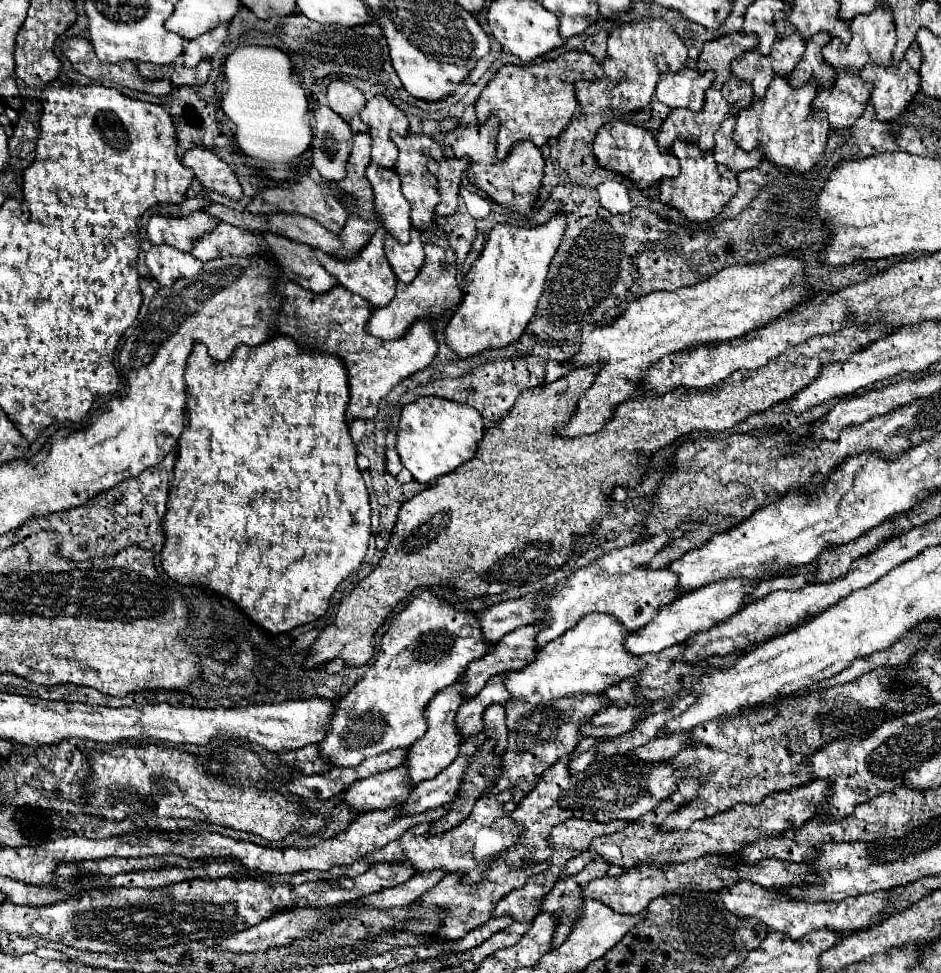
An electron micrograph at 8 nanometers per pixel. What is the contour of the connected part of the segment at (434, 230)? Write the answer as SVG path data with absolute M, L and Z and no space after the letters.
M432 225L424 231L420 231L422 243L426 249L426 261L418 273L418 277L412 283L398 283L394 299L380 309L372 311L372 319L368 321L368 333L380 337L380 339L398 339L402 337L408 327L420 319L420 317L432 317L436 319L444 309L456 309L456 305L462 299L460 283L456 281L458 269L456 269L456 253L448 243L448 235L442 227Z

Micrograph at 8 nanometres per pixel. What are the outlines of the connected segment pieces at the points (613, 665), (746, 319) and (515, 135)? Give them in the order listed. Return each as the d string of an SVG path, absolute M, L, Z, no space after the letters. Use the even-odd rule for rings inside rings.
M590 613L560 639L542 647L532 663L518 671L506 671L502 683L512 699L524 703L550 703L582 693L602 693L606 687L636 675L640 669L640 661L634 655L628 655L622 647L626 635L628 631L614 617Z
M782 255L774 257L762 263L752 265L736 265L726 267L712 275L706 281L696 283L696 287L682 287L680 291L656 291L648 293L632 303L628 303L624 315L616 317L614 323L608 325L584 325L584 337L580 341L580 351L564 361L564 365L570 367L588 367L598 365L598 373L594 377L592 387L580 397L574 415L570 415L568 423L560 429L560 435L564 437L576 437L576 435L590 435L602 429L602 425L610 419L614 407L630 397L634 397L634 391L646 373L646 367L660 361L666 355L692 349L696 345L708 345L716 341L728 341L736 339L772 319L782 315L784 311L798 305L808 295L806 283L804 283L804 265L794 255Z
M580 49L566 51L558 59L530 65L526 67L526 73L528 75L524 77L524 65L500 67L494 79L482 89L476 101L476 113L480 123L484 123L490 115L500 117L498 147L496 147L498 159L504 159L516 141L526 139L532 141L536 147L542 147L548 139L558 137L564 131L564 127L568 127L578 109L574 83L594 81L604 77L604 69L596 61L596 57Z

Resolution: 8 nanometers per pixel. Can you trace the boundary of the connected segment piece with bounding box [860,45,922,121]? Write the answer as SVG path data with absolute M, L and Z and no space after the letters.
M912 45L898 65L880 67L876 63L868 63L868 67L860 71L868 79L874 79L870 101L876 109L878 119L890 121L908 107L908 103L920 89L920 63L920 47Z

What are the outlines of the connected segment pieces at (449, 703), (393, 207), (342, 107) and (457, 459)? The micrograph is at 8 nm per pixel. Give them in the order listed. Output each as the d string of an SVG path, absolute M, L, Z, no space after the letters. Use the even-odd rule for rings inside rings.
M454 683L450 687L444 687L430 703L428 707L424 709L424 719L428 723L428 729L426 729L426 735L416 741L410 749L408 749L408 755L406 755L406 769L408 769L408 781L412 785L416 783L422 783L426 779L432 779L436 777L442 769L446 769L458 755L460 751L460 735L456 731L456 725L454 725L454 713L456 709L460 707L462 703L462 685L460 683Z
M370 163L366 177L374 189L374 205L382 219L384 229L396 237L400 243L410 241L410 203L400 191L400 177L394 169L384 169L376 163Z
M332 79L326 95L328 95L328 107L334 113L338 113L342 119L346 119L346 123L350 125L350 129L354 133L368 131L368 125L362 123L362 119L360 119L360 111L366 103L360 89L356 89L352 83L346 83L342 79Z
M418 397L402 409L396 435L396 451L402 465L414 475L414 479L426 485L472 459L482 435L482 417L472 407L438 397Z

